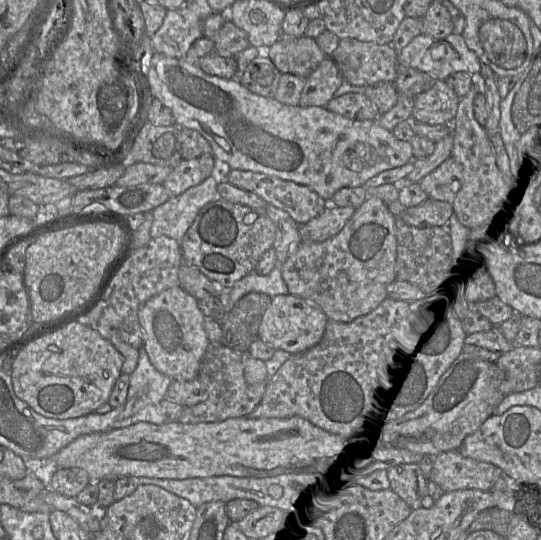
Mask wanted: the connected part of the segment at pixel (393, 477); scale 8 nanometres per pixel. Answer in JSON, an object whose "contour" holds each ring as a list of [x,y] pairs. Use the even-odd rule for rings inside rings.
{"contour":[[[404,463],[385,471],[389,489],[396,493],[411,508],[420,506],[420,500],[426,495],[426,478],[418,464]]]}

